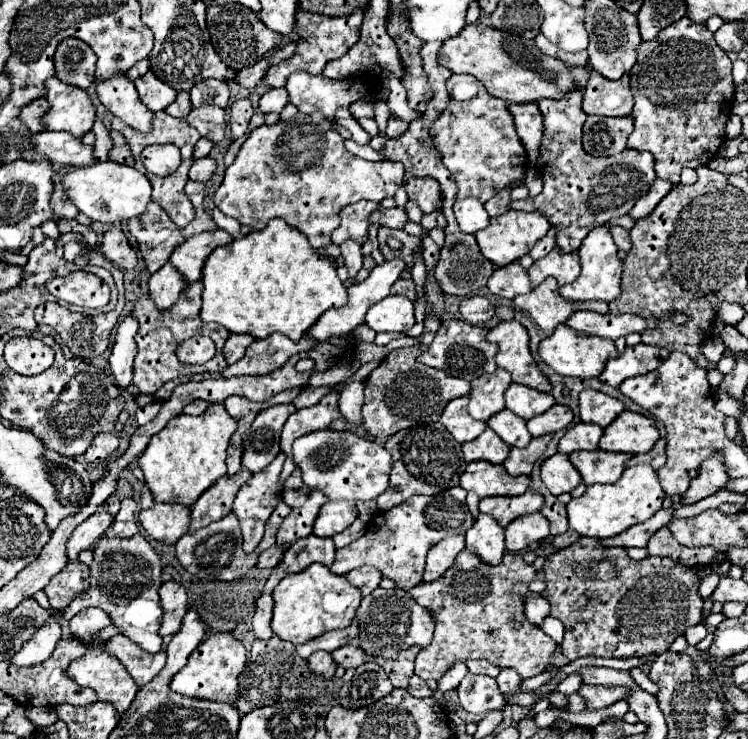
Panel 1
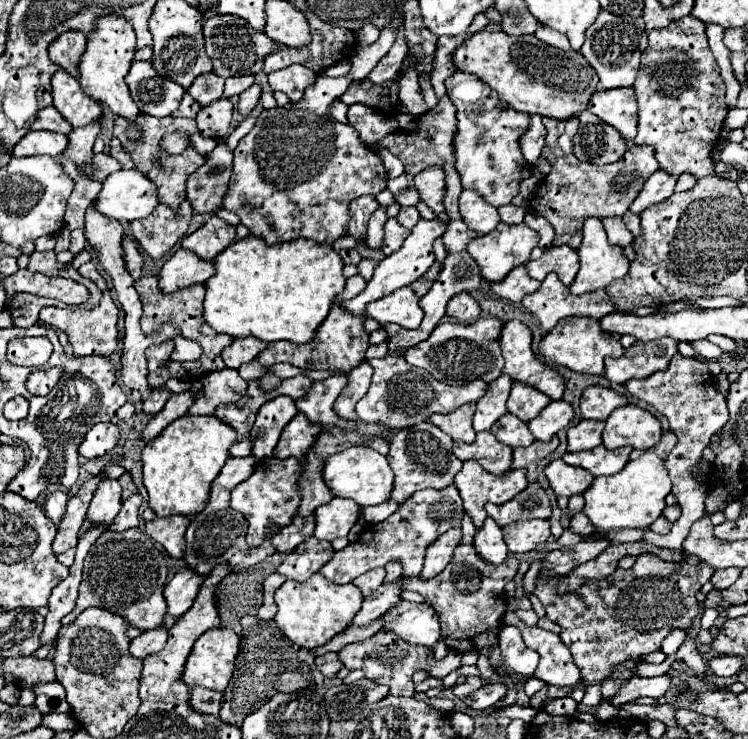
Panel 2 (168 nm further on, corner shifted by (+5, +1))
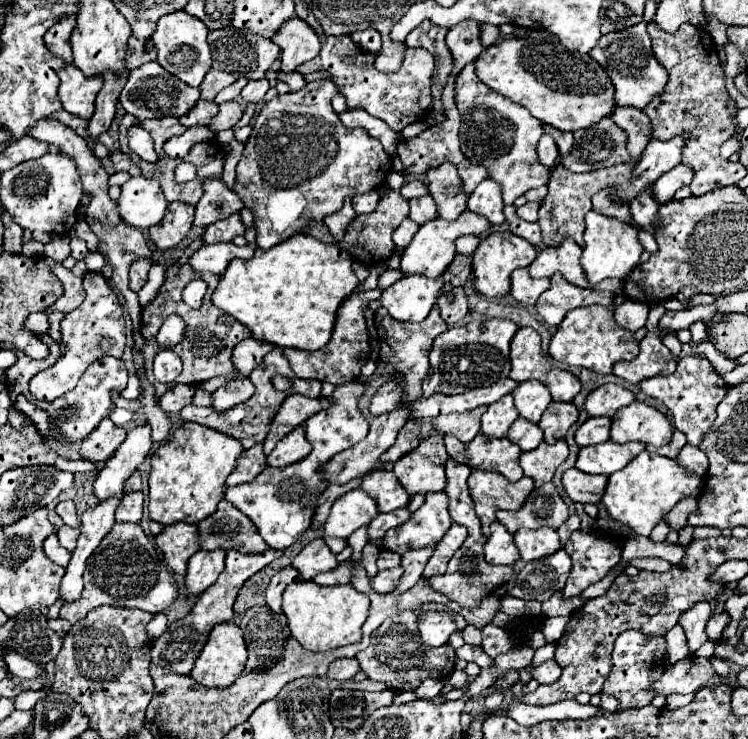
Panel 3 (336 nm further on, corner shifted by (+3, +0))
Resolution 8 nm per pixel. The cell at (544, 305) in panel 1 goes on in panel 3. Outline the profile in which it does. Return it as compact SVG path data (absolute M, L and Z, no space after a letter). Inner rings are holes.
M559 272L553 274L551 278L551 288L547 292L541 294L539 302L537 302L537 312L541 314L541 318L551 324L551 326L559 326L561 320L565 318L565 314L573 308L581 308L581 306L593 306L593 304L601 304L601 306L611 306L615 294L611 292L601 292L601 290L589 290L589 288L577 288L573 284L569 284Z

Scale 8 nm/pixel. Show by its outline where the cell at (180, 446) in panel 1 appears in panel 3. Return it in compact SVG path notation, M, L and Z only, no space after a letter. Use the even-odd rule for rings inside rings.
M187 422L173 434L171 442L163 442L157 452L151 454L149 518L163 526L175 522L199 524L209 518L209 514L217 510L219 500L225 498L225 480L235 470L241 452L243 446L239 440L201 424Z

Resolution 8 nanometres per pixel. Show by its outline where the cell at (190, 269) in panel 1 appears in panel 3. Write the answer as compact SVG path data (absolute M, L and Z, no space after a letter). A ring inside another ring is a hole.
M235 212L229 218L219 220L219 222L211 224L211 226L207 226L205 234L203 234L203 240L205 240L205 244L231 242L235 236L243 236L243 234L245 234L245 226L241 222L239 212Z

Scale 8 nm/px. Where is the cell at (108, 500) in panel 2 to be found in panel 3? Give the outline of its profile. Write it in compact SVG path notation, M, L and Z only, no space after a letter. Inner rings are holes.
M149 424L135 426L127 440L117 448L117 452L105 462L97 480L95 480L95 496L109 498L123 494L123 482L137 470L137 466L147 458L153 448Z

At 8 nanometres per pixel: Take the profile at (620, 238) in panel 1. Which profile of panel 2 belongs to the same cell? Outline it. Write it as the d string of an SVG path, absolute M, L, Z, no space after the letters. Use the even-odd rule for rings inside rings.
M607 217L607 219L603 219L603 225L605 225L605 231L607 231L607 237L609 237L611 245L619 245L619 247L631 245L633 235L625 227L621 217Z

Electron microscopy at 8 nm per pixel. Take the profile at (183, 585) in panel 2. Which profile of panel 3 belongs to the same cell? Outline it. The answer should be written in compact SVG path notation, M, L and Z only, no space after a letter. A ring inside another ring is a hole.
M199 550L189 558L189 568L185 576L187 592L189 594L201 594L205 592L217 576L225 568L225 550Z

